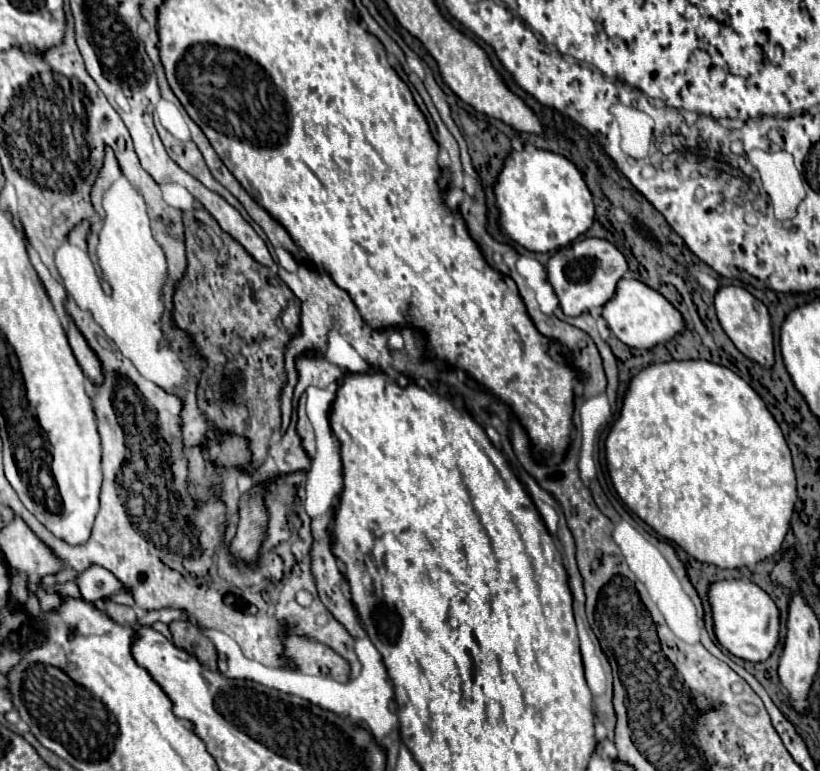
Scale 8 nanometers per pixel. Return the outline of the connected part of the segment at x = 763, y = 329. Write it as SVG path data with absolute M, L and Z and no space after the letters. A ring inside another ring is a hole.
M727 285L721 287L715 295L715 309L721 327L729 335L729 339L735 343L735 347L749 359L771 367L773 365L773 335L771 335L771 317L769 309L765 307L763 301L755 299L747 289L737 287L737 285Z

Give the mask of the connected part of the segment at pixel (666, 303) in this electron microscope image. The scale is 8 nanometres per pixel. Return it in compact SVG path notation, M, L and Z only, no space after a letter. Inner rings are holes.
M623 277L623 281L619 281L617 295L603 307L603 317L615 337L635 349L653 349L655 345L665 345L669 339L685 329L685 319L681 311L675 309L671 301L659 291L633 277Z

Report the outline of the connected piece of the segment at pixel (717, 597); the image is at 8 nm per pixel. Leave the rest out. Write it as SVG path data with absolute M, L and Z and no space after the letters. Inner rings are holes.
M747 579L717 581L709 587L709 601L713 607L715 635L729 653L745 661L765 661L765 657L773 653L779 643L781 613L773 599L761 587Z

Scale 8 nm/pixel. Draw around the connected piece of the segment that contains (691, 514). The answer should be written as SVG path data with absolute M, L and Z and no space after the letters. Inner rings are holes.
M669 361L669 363L655 363L655 365L649 365L647 369L639 371L629 385L621 415L615 421L611 433L605 441L605 451L607 451L609 475L613 479L613 485L619 493L619 497L625 501L625 505L635 515L639 515L649 527L653 527L661 537L677 543L681 549L685 549L697 561L711 563L721 569L739 569L739 567L753 569L759 561L775 555L781 549L783 539L789 531L789 521L791 521L795 501L797 501L797 483L795 483L791 451L787 447L787 441L785 441L777 421L765 407L763 399L753 391L753 387L747 381L743 381L731 369L717 365L717 363L709 363L709 361Z

